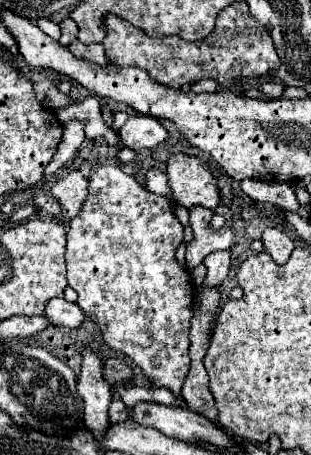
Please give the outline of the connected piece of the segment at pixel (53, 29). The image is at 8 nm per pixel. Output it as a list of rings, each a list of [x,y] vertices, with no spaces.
[[[41,19],[41,21],[37,21],[37,27],[39,27],[45,35],[49,35],[51,39],[55,39],[55,41],[61,37],[61,29],[59,29],[59,25],[57,25],[57,23],[53,23],[53,21]]]

